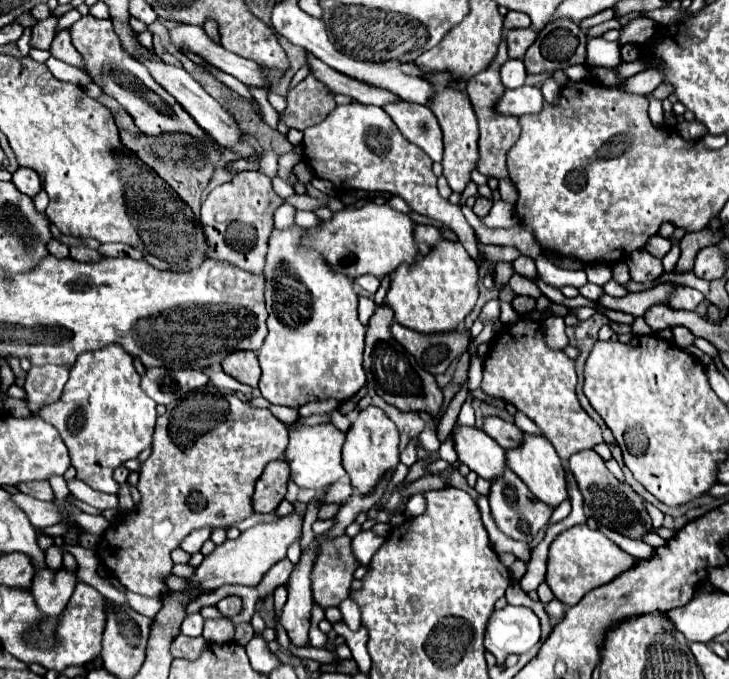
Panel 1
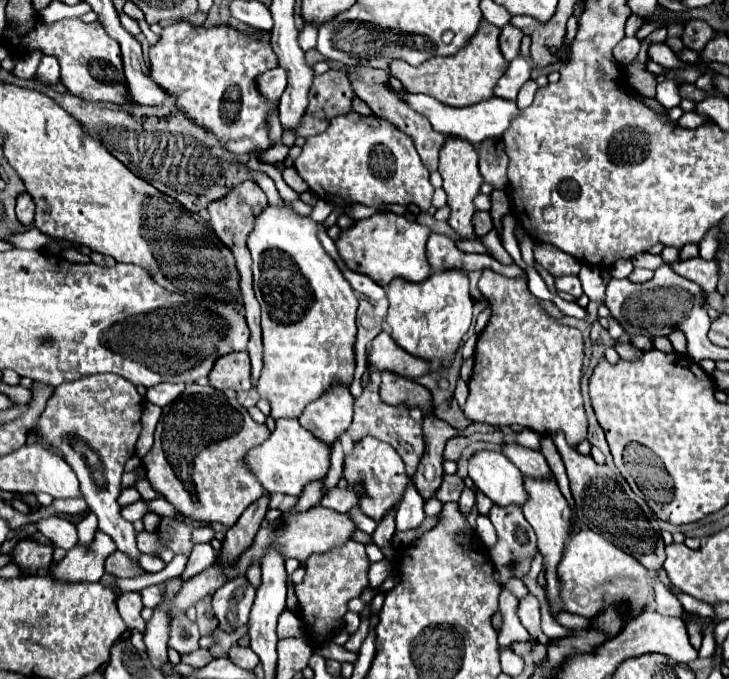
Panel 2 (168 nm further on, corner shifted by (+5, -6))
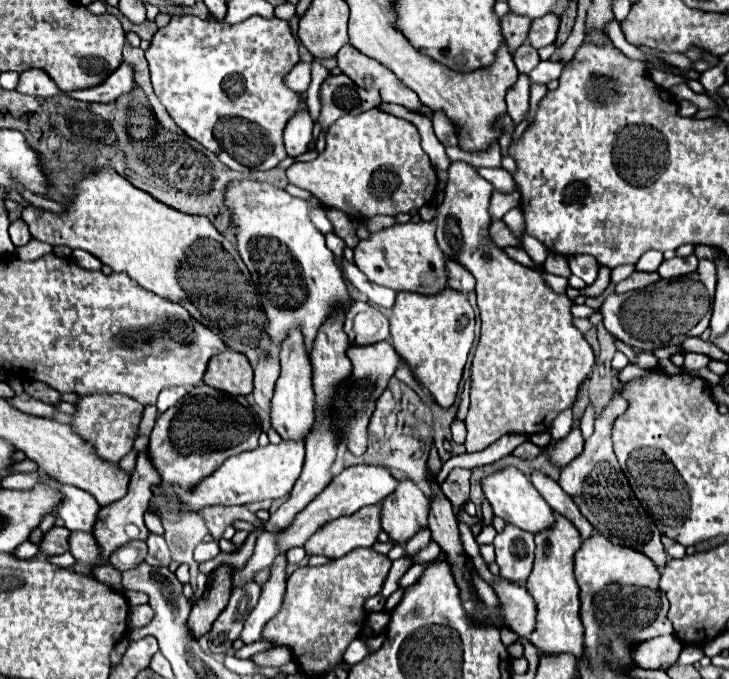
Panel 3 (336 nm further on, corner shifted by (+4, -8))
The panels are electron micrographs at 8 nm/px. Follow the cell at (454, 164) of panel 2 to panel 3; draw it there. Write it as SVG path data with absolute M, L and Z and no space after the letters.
M451 162L447 170L445 200L437 216L437 242L447 258L461 262L477 280L477 306L481 316L481 338L471 364L471 406L465 418L467 452L479 452L499 440L503 434L537 434L547 432L551 422L567 408L573 408L581 382L591 372L595 356L583 334L573 326L569 312L571 300L565 294L555 294L545 286L537 270L513 262L501 248L493 246L487 228L491 216L487 212L493 186L479 172L463 162Z

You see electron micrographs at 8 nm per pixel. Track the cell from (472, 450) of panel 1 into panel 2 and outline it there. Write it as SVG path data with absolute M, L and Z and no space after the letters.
M478 452L474 458L470 458L468 470L476 488L496 506L524 506L528 502L524 476L504 454Z

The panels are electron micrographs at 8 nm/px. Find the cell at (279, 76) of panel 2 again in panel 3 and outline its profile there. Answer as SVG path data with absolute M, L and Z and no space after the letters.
M299 62L287 76L285 76L285 86L293 88L295 92L305 92L311 82L311 64Z

